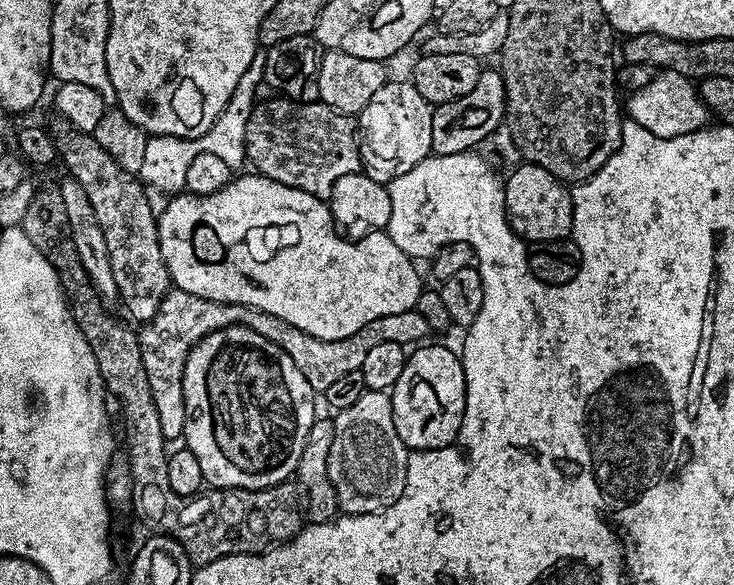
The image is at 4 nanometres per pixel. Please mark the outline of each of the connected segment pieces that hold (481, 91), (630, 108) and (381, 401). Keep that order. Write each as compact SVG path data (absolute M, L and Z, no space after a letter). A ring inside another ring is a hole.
M481 71L478 84L470 94L462 94L462 98L451 100L445 104L435 105L432 113L432 152L438 156L458 154L475 149L491 137L492 131L505 123L504 107L506 106L506 90L504 77L499 71Z
M672 68L657 71L650 86L631 93L626 100L626 116L631 123L650 130L658 138L674 138L697 132L710 124L710 113L700 96L699 87L689 77L678 74Z
M361 391L361 396L353 404L348 404L337 416L334 416L332 425L334 426L334 442L330 442L330 454L323 461L323 468L328 471L328 477L334 478L336 474L344 474L348 480L362 480L366 492L364 500L356 496L354 488L348 488L348 502L346 498L344 504L336 502L336 507L343 515L361 516L362 514L374 514L375 512L385 512L402 494L406 486L406 470L408 469L408 458L410 449L398 438L398 430L394 430L394 414L392 413L392 398L388 392Z

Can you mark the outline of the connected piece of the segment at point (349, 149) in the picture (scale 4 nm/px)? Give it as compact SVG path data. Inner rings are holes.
M272 98L253 104L252 113L246 122L246 142L244 154L247 163L253 164L255 171L274 182L282 182L282 186L290 186L294 190L302 190L306 194L314 194L320 200L331 201L334 182L338 178L346 178L346 174L361 171L360 141L358 128L352 124L347 115L334 110L323 102L307 104L287 98Z

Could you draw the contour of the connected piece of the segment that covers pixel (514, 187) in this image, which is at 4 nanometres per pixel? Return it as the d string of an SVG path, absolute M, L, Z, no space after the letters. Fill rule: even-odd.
M521 162L511 172L512 177L503 185L504 208L512 231L525 242L565 239L574 228L574 200L569 189L550 170L542 170L537 164Z

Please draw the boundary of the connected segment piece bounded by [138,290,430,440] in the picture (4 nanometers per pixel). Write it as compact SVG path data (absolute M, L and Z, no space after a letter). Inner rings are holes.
M169 290L164 295L164 301L156 311L154 319L139 329L140 357L144 363L146 378L150 382L150 390L154 396L156 409L160 415L162 434L165 440L178 438L184 434L186 422L186 406L182 394L182 374L186 366L186 358L190 350L206 334L231 324L246 324L256 332L262 333L270 342L274 342L290 358L294 358L294 366L302 370L306 382L310 382L313 393L320 394L327 388L335 386L339 380L344 380L348 375L359 373L362 361L370 349L382 342L398 342L405 346L416 346L427 341L430 329L426 326L426 318L417 312L403 312L390 314L386 318L378 318L370 322L370 326L362 326L358 334L350 334L350 338L337 340L323 340L314 338L286 322L282 318L267 316L264 312L257 312L254 308L244 308L240 304L219 304L206 298L198 298L198 294ZM420 340L420 341L419 341ZM412 344L412 345L411 345Z

